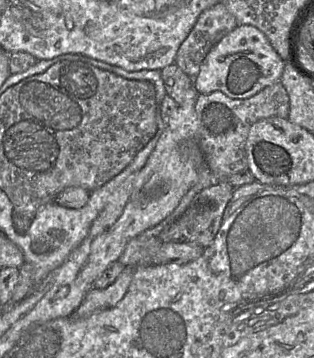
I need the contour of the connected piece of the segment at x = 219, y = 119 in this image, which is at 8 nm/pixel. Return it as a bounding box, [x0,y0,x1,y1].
[194,82,290,180]

